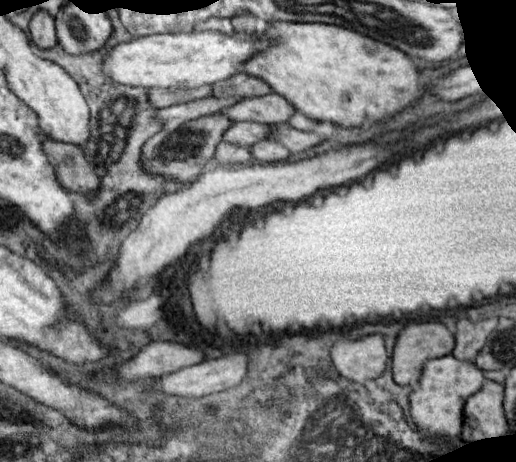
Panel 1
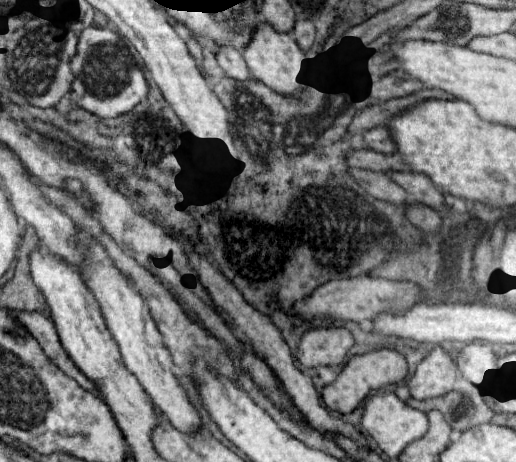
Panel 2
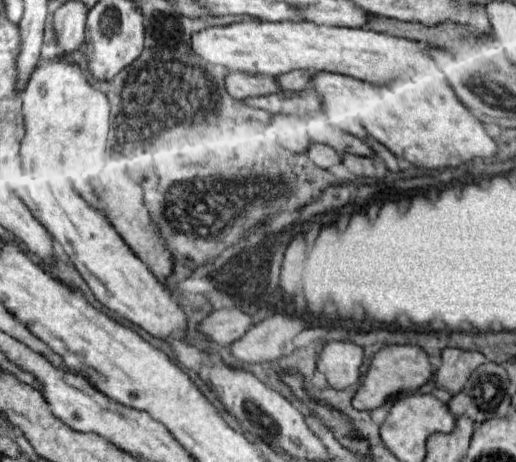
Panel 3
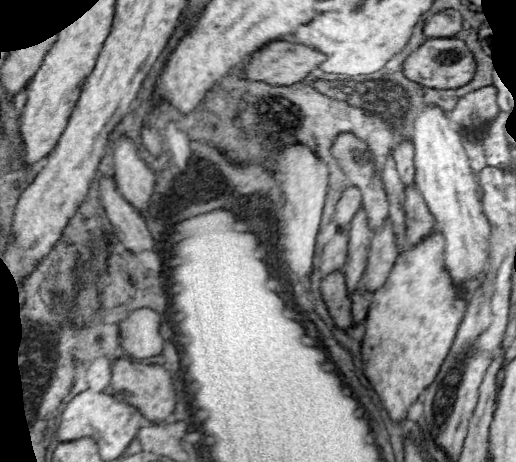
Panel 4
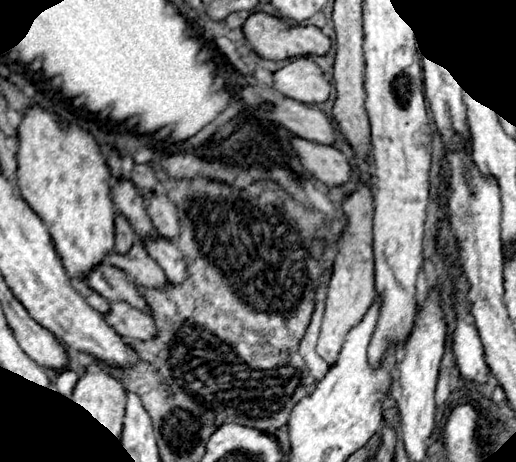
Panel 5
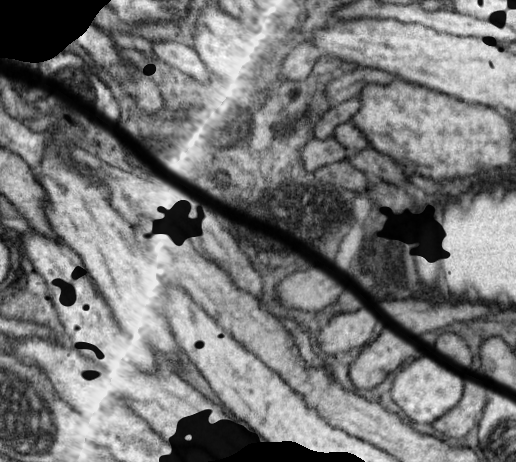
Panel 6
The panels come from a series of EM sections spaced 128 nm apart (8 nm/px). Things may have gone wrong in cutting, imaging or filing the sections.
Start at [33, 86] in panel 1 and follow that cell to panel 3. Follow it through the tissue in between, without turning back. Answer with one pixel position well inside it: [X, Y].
[64, 139]

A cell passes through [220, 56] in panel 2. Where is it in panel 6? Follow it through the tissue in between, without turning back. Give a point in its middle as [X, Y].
[185, 59]

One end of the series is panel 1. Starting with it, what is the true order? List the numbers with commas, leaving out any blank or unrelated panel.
1, 4, 3, 5, 6, 2

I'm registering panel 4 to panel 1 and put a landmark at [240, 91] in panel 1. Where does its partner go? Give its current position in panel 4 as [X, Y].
[407, 195]

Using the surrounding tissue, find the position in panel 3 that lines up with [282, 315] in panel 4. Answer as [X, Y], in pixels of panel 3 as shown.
[349, 210]

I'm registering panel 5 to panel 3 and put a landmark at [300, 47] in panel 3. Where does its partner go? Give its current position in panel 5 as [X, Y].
[81, 329]

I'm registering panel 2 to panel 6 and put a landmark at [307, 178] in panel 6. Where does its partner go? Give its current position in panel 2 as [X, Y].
[321, 174]

